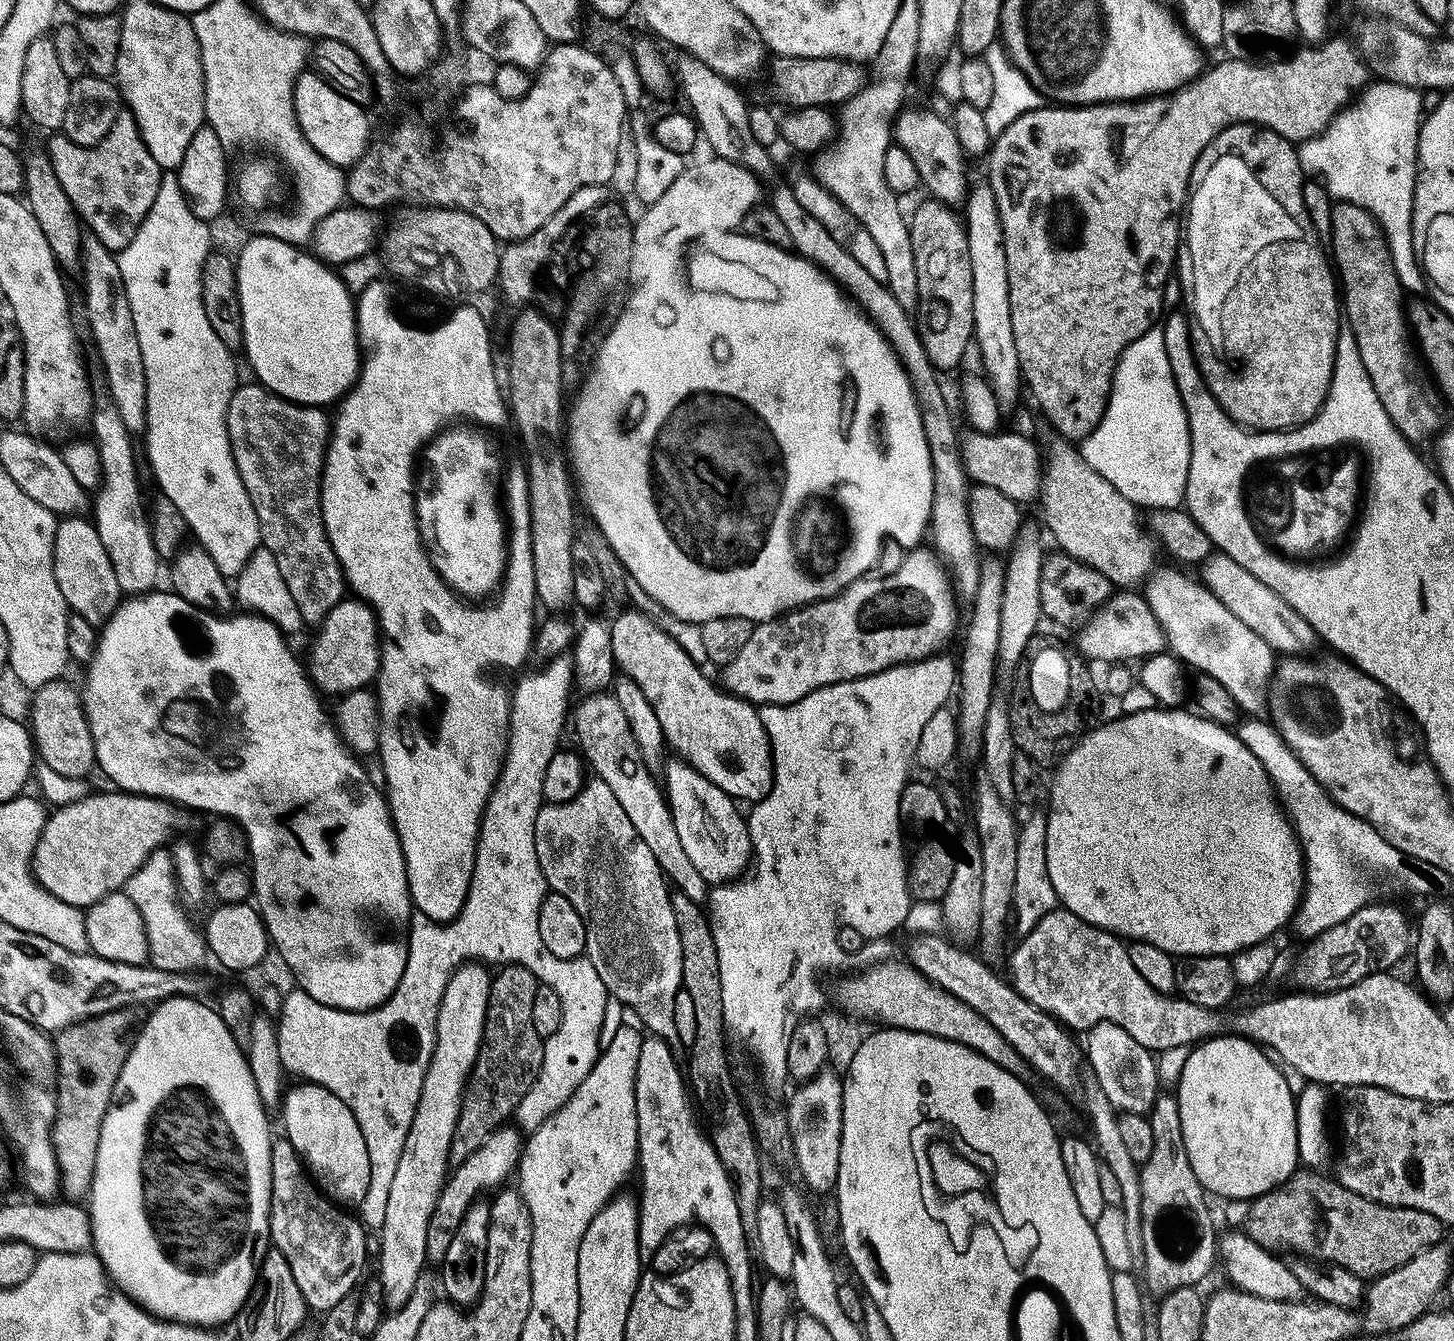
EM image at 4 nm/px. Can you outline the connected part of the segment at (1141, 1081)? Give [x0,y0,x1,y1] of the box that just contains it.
[1086,1022,1161,1117]

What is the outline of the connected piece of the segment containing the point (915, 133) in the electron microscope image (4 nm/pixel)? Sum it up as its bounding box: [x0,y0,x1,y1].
[893,108,970,206]

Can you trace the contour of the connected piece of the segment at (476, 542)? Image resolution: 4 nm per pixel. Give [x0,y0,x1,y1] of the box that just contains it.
[415,431,508,598]

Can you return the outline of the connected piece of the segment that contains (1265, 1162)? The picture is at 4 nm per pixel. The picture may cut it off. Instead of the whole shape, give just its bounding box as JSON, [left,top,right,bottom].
[1174,1034,1300,1201]

